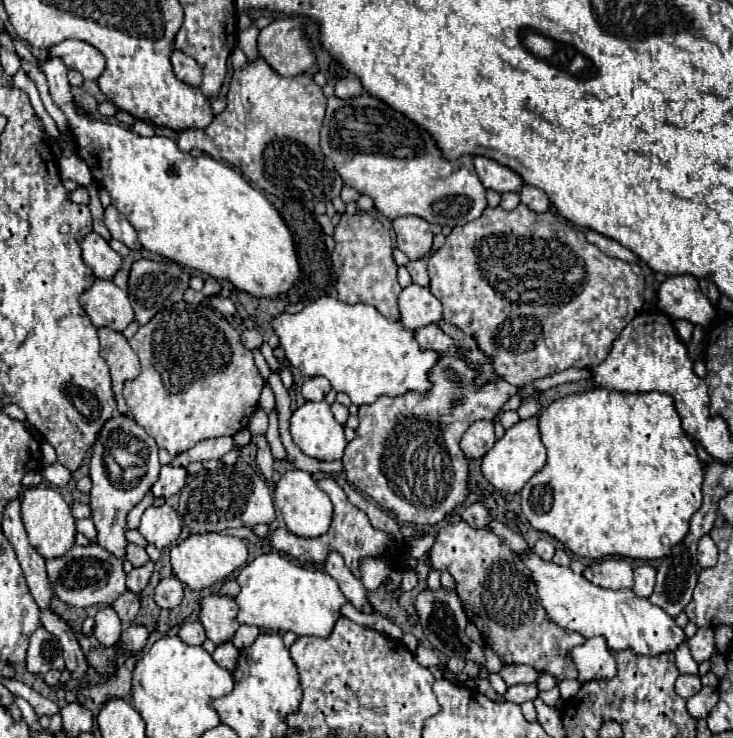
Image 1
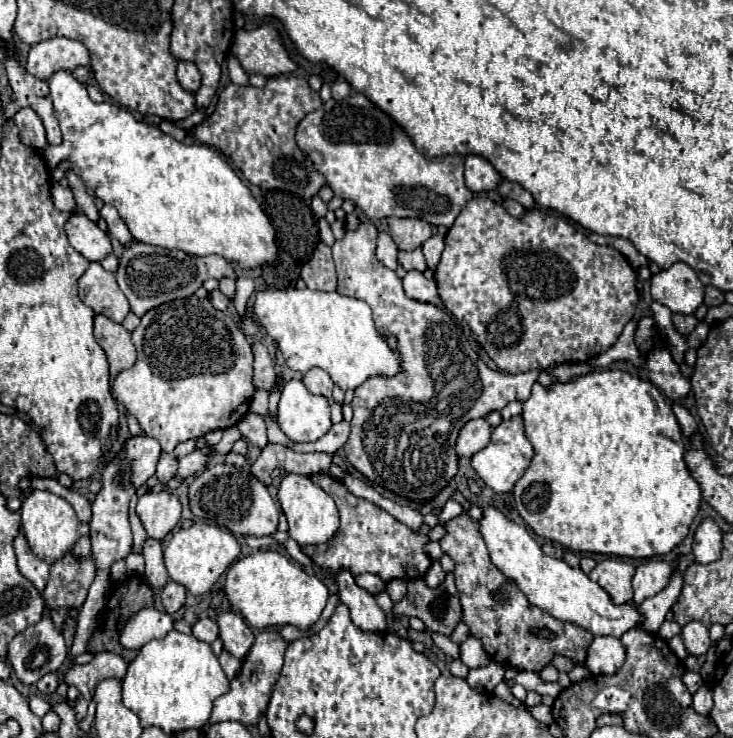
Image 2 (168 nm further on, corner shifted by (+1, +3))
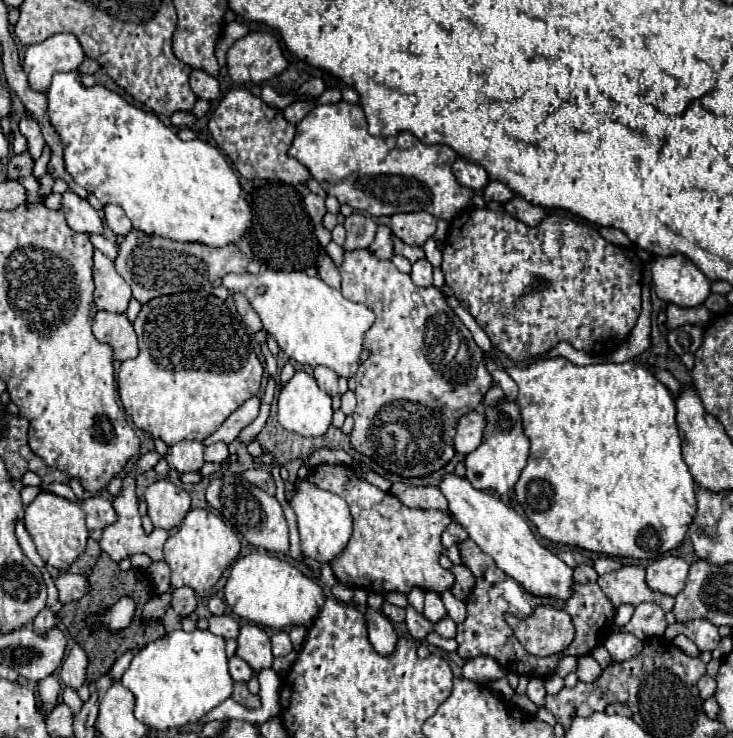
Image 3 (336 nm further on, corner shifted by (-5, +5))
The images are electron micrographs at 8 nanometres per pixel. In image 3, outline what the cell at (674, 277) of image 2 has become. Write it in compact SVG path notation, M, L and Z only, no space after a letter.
M683 255L653 259L651 273L657 297L679 307L697 307L711 293L709 279Z

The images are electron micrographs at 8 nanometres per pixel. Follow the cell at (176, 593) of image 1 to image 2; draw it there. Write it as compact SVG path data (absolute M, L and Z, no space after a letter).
M169 581L163 589L161 589L161 603L165 607L167 613L175 613L183 607L185 603L185 587L175 583L175 581Z

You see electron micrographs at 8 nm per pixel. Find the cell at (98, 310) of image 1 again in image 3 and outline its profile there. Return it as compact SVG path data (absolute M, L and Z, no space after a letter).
M95 251L93 263L95 263L93 265L93 279L95 279L93 297L95 297L97 309L105 309L109 313L125 313L131 299L131 287L115 271L113 261L107 259L101 251Z

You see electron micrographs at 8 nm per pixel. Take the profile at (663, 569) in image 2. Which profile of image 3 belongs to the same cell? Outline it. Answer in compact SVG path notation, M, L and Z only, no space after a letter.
M663 557L647 565L647 587L657 593L665 595L677 595L685 587L689 565L679 557Z

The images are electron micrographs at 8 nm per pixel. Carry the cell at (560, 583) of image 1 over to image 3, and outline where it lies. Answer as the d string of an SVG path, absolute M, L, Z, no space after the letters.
M447 475L441 481L439 489L449 501L453 519L461 523L467 529L469 537L481 547L481 551L491 555L495 565L505 575L515 579L525 591L529 591L535 597L555 597L561 601L573 595L573 569L535 539L533 531L529 529L525 519L519 513L515 513L515 509L507 507L501 499L485 491L473 489L467 479L461 479L457 475Z

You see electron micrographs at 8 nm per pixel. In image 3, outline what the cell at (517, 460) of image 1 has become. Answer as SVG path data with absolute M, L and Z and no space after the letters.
M499 403L497 407L485 407L485 417L487 417L487 427L483 435L483 443L471 451L465 459L467 467L467 479L475 489L493 489L499 495L509 493L513 485L517 483L523 467L527 465L527 455L529 455L529 439L523 433L521 427L521 413L517 403Z

